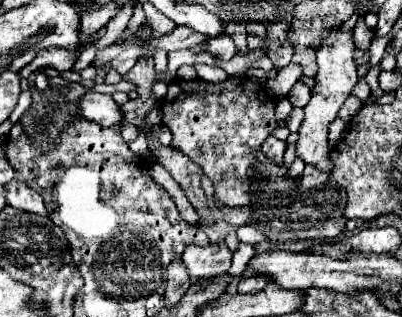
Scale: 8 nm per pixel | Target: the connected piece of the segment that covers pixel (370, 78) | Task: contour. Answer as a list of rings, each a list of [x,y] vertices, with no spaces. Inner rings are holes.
[[[376,65],[372,67],[372,69],[368,72],[365,77],[365,81],[370,86],[372,94],[374,96],[377,96],[377,98],[380,98],[384,94],[384,92],[380,89],[378,83],[378,77],[380,72],[380,66]]]

